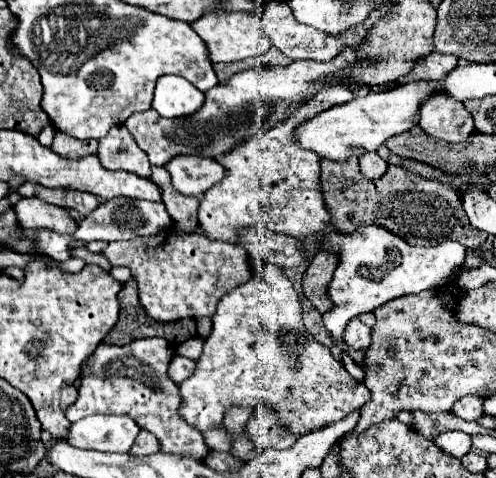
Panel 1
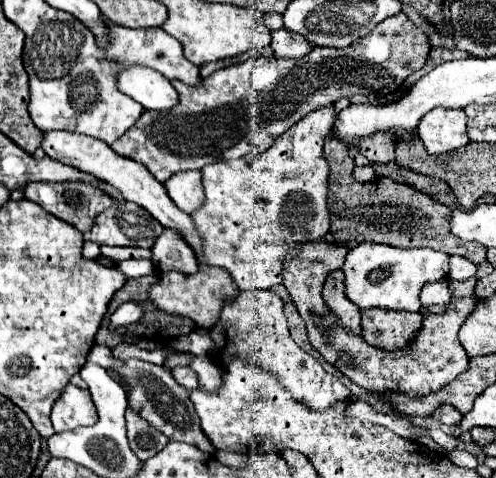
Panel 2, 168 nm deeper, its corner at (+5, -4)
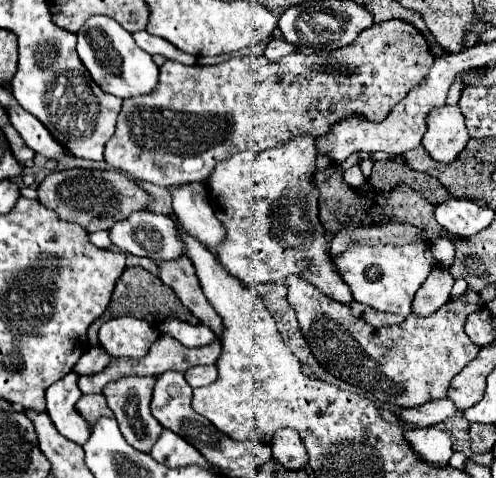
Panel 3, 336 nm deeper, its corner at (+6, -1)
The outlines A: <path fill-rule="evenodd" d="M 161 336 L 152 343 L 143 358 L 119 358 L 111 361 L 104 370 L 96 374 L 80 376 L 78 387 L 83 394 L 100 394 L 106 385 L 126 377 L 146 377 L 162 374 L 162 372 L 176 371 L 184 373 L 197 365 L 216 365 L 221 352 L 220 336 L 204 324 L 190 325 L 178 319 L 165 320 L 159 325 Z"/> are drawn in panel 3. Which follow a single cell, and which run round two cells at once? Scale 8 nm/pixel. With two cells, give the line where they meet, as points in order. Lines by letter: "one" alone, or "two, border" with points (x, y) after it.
A: two, border (161, 335), (163, 333), (169, 334), (187, 347), (218, 343)

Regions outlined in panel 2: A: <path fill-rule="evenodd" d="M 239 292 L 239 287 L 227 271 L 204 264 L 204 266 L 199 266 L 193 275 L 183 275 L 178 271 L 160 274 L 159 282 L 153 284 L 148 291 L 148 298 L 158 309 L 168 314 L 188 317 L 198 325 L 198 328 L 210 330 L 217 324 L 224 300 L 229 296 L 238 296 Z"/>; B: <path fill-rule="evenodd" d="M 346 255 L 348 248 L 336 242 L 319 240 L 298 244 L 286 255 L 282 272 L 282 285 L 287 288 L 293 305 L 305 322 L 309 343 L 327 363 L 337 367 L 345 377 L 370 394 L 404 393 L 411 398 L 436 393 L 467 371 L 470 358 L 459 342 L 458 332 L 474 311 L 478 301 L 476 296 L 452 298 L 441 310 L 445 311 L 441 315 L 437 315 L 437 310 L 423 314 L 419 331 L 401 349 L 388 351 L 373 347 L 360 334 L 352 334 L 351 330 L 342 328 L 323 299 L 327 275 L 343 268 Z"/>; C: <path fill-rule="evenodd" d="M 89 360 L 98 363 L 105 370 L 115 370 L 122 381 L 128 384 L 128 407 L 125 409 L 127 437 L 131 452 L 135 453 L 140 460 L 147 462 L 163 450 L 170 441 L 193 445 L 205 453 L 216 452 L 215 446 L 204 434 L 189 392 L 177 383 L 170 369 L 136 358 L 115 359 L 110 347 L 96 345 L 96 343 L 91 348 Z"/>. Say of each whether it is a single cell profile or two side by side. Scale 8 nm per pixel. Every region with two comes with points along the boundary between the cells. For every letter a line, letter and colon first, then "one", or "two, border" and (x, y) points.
A: one
B: one
C: two, border (128, 406), (149, 423), (170, 440)

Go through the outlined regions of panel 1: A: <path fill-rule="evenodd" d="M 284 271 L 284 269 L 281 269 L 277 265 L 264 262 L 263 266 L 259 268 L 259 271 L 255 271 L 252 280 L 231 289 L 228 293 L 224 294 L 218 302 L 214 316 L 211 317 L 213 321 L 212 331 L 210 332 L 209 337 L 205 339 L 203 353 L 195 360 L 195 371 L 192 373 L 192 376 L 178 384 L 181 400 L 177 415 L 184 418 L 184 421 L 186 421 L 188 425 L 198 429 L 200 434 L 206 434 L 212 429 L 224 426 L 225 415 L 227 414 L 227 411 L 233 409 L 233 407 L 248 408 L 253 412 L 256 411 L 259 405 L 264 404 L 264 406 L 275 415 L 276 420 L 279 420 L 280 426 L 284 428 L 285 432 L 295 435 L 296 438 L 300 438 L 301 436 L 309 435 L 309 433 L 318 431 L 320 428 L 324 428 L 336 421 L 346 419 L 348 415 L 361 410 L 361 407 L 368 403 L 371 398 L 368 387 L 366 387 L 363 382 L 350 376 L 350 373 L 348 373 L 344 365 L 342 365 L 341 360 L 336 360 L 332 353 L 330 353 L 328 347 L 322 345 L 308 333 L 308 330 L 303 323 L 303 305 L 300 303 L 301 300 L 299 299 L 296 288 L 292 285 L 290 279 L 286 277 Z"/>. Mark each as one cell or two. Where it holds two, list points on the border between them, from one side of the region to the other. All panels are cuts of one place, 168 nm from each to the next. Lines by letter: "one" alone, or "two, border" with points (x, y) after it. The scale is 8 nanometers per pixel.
A: one

